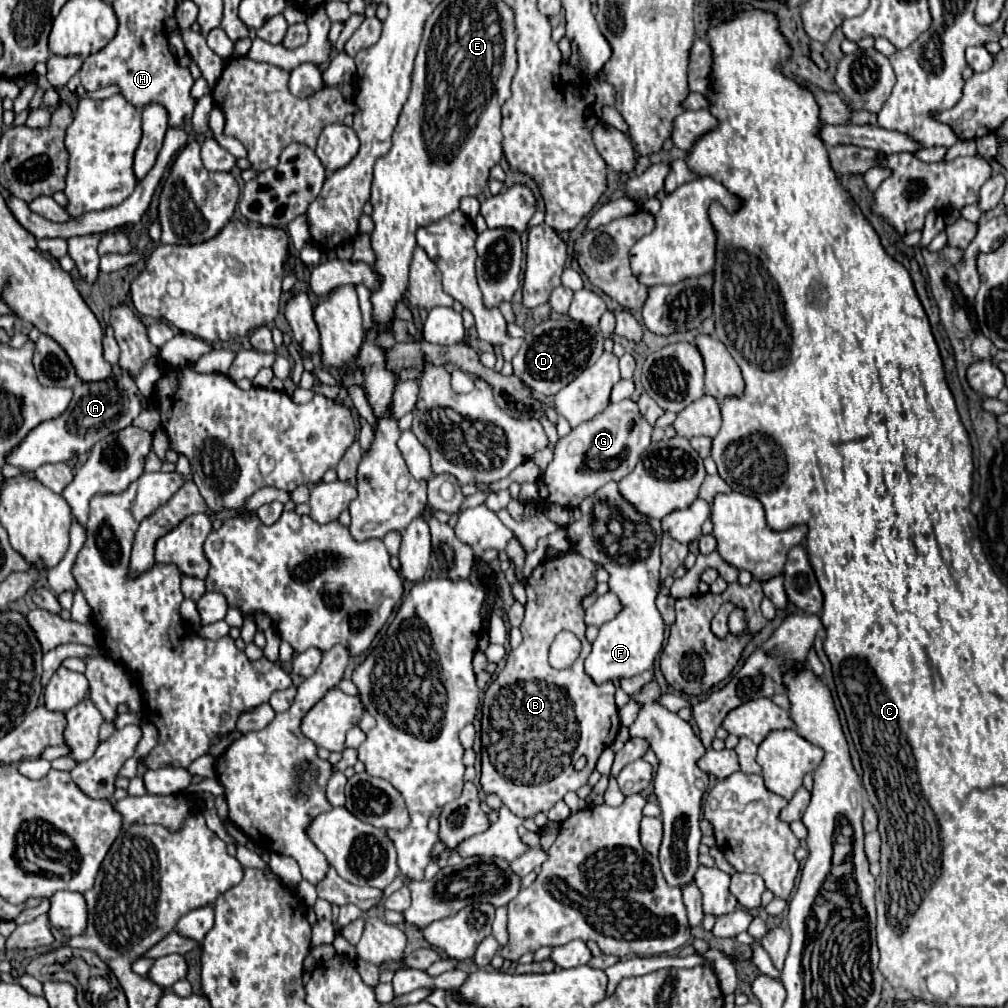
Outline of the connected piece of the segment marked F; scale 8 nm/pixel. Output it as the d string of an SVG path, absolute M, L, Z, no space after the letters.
M615 482L603 486L601 492L597 490L595 496L589 498L589 504L585 500L581 512L583 518L567 526L569 542L581 556L601 564L609 572L609 590L615 592L623 604L623 610L599 628L599 636L591 644L591 654L585 658L585 674L595 684L617 684L623 678L649 670L663 644L665 624L655 608L661 566L661 522L639 514L625 502Z

